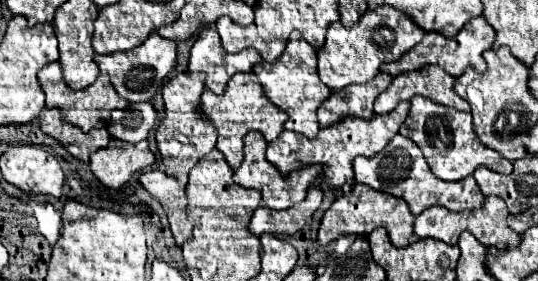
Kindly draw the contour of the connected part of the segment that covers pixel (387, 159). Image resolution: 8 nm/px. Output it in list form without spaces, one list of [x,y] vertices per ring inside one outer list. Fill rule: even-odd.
[[[396,134],[388,142],[388,146],[384,146],[384,150],[376,154],[376,158],[356,158],[354,180],[374,190],[404,198],[412,214],[420,214],[424,208],[434,204],[446,206],[448,210],[464,210],[464,208],[478,208],[484,202],[484,194],[480,194],[480,188],[476,186],[476,180],[472,176],[464,178],[464,182],[442,182],[432,174],[418,146],[412,140],[404,138],[402,134]]]

